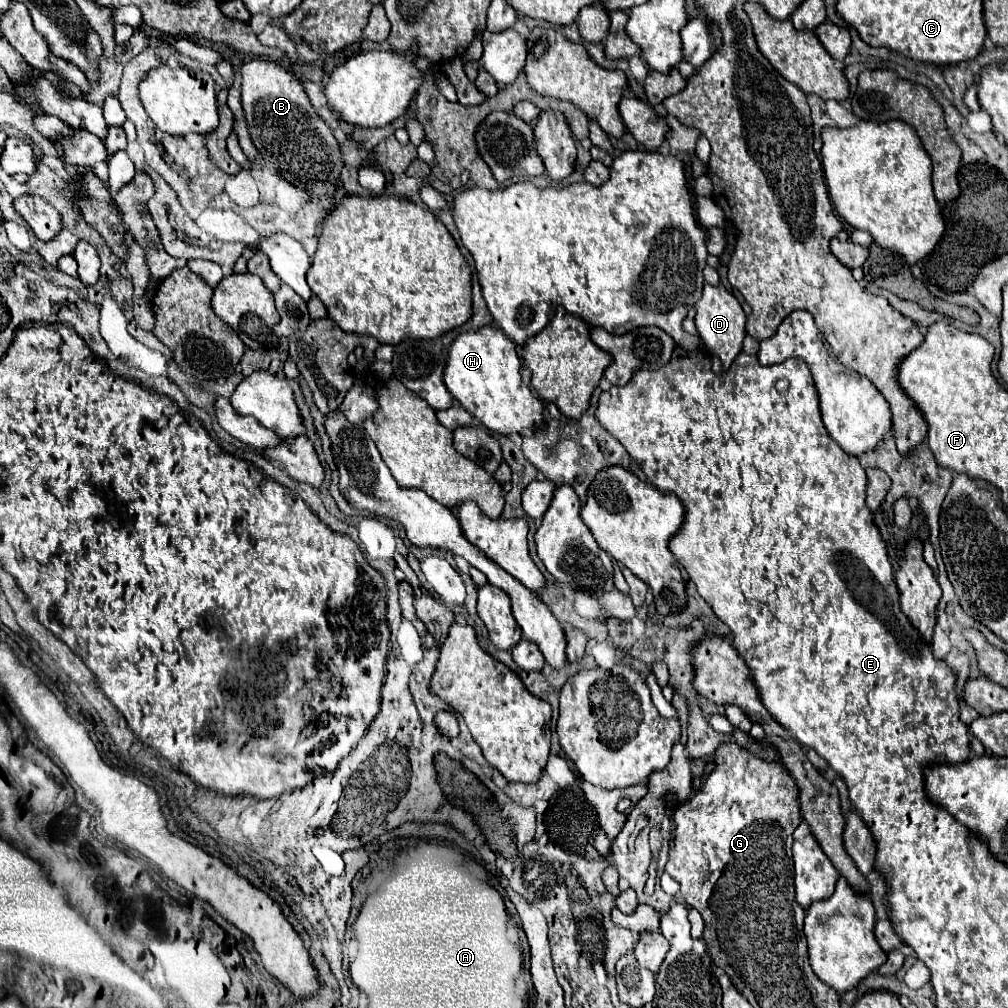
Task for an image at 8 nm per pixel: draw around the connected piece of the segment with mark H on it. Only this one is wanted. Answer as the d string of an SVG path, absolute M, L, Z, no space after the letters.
M485 325L475 331L467 331L453 341L445 365L445 385L461 407L465 407L473 417L477 417L487 429L495 433L523 433L525 429L539 429L543 425L543 401L539 401L531 387L523 383L521 359L517 355L515 343L495 325Z

